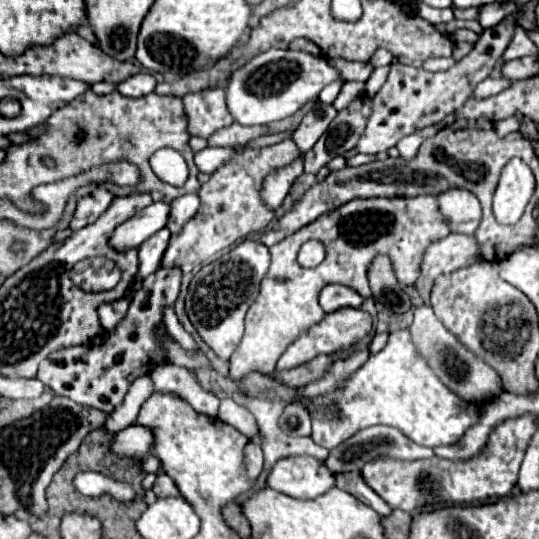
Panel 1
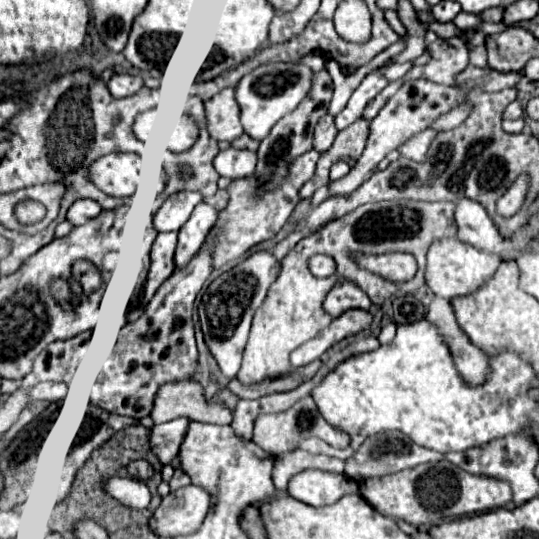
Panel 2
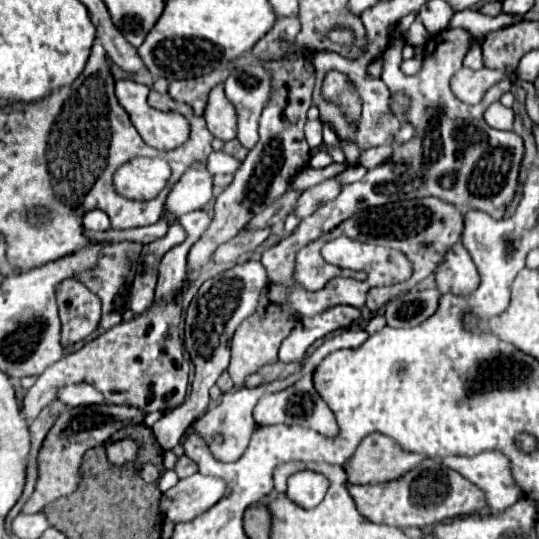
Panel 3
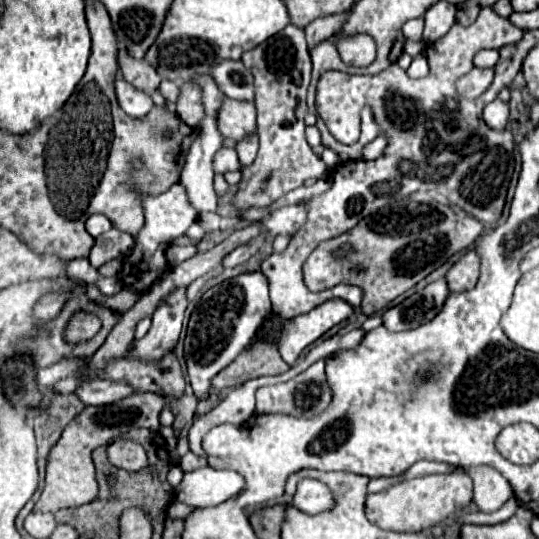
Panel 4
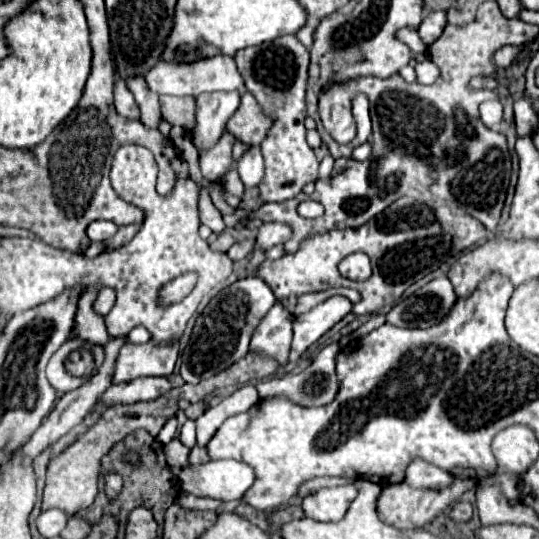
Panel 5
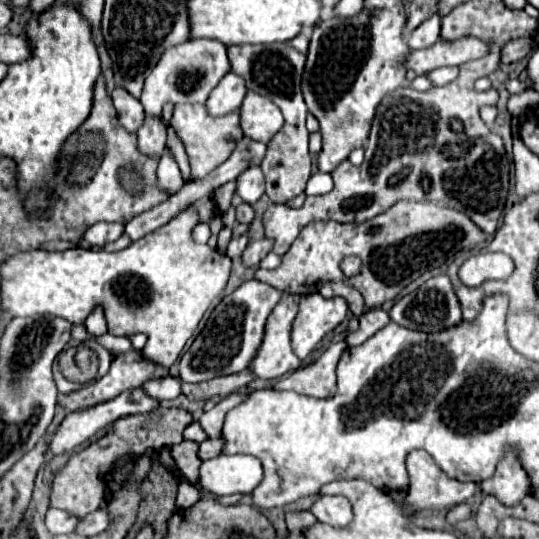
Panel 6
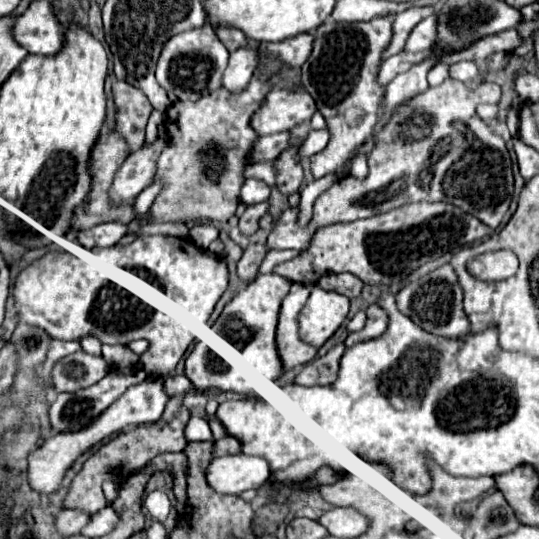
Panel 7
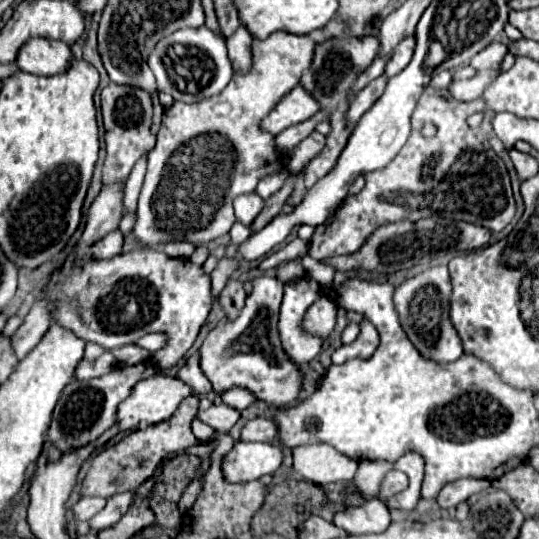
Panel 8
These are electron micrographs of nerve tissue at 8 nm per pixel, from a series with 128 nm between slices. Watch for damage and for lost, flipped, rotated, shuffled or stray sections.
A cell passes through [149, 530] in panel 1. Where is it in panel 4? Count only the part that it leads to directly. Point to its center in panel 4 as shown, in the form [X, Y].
[204, 487]

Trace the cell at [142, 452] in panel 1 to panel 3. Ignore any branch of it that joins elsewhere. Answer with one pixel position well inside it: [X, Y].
[220, 305]

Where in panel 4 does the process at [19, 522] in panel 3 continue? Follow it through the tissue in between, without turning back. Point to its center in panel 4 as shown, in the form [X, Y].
[40, 526]

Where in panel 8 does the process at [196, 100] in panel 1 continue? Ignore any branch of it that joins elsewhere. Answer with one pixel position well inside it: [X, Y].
[299, 107]

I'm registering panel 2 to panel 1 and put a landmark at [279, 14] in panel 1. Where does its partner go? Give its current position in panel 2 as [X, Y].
[293, 18]

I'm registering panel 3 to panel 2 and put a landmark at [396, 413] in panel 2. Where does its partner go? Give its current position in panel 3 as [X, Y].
[386, 410]

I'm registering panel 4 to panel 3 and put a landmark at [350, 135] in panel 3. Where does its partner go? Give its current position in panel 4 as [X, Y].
[350, 135]

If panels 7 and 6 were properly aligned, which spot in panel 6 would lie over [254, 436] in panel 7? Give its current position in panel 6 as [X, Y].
[258, 430]

